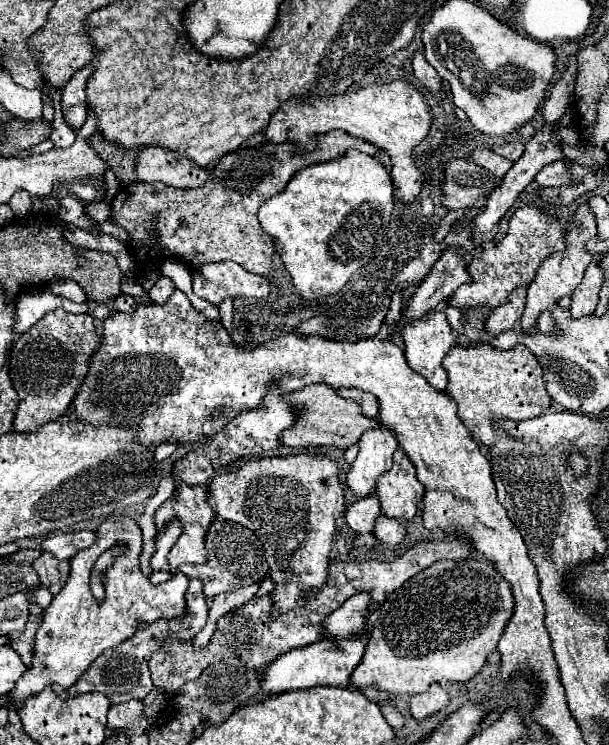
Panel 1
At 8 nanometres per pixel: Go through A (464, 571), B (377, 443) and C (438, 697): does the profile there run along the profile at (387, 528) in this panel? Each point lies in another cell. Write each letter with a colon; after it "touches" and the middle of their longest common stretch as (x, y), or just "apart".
A: apart
B: apart
C: apart

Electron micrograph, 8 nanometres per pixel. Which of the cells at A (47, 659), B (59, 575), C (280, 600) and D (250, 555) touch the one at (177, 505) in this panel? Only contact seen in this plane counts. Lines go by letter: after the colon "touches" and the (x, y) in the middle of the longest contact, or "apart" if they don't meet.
A: touches (162, 582)
B: apart
C: touches (207, 502)
D: touches (204, 547)

